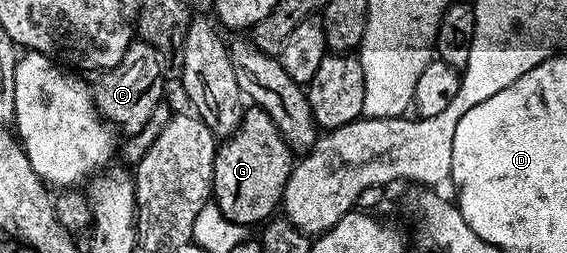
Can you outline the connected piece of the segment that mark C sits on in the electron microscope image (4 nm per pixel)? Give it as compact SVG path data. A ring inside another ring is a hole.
M135 41L124 53L115 67L97 76L98 84L93 84L94 106L107 123L113 125L123 136L139 134L148 123L153 110L163 102L162 63L160 52L149 43Z

